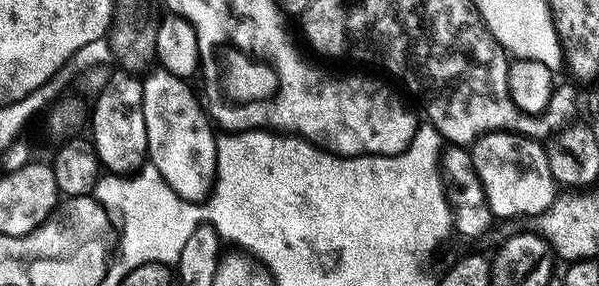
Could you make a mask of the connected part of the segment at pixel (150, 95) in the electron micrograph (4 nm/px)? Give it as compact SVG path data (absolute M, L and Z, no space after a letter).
M156 66L147 71L147 74L143 77L142 81L142 92L141 92L141 104L143 105L143 113L144 113L144 124L145 124L145 132L148 135L148 140L146 141L147 146L147 157L149 163L157 168L157 171L160 172L162 176L165 178L165 182L177 192L182 199L187 202L196 202L201 203L205 201L209 197L210 190L213 189L214 177L215 177L215 164L218 162L218 143L217 143L217 135L214 134L212 128L212 122L207 114L207 111L201 108L199 102L196 100L195 96L188 90L189 83L182 78L178 78L173 76L172 73L168 72L166 69Z

